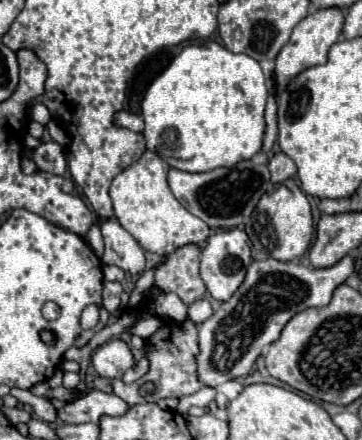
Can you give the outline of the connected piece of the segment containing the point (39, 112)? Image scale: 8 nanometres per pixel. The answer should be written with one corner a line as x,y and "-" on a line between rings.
36,104
32,110
32,119
45,126
51,120
51,114
44,104

